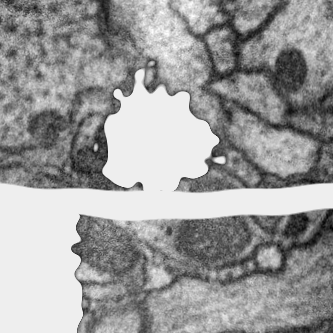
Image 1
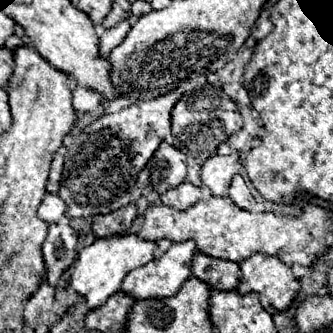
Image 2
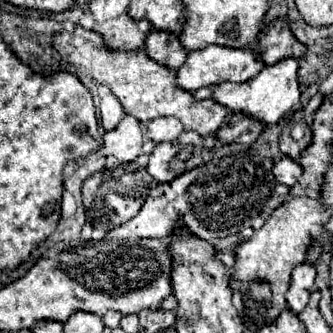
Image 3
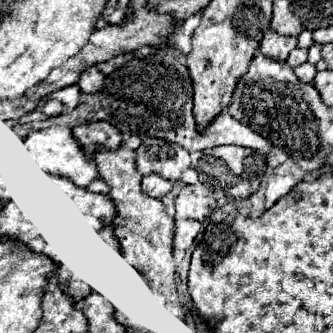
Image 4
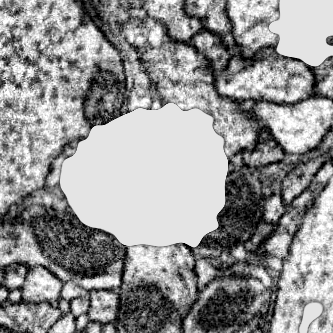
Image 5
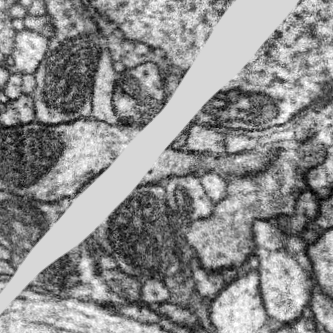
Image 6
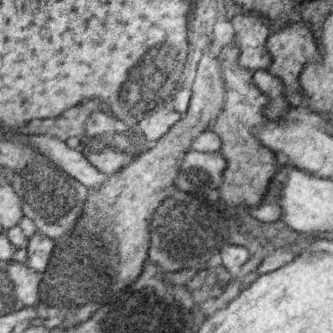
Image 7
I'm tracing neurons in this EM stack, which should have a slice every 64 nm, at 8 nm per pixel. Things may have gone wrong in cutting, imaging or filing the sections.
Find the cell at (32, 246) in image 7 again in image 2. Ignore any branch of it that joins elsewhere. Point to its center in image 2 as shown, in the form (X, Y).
(120, 8)

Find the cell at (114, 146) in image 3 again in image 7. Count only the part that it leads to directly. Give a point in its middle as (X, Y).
(152, 129)

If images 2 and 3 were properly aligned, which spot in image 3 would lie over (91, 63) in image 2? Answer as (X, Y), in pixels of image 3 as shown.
(197, 291)

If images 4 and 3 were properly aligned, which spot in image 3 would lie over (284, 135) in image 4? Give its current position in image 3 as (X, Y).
(93, 255)

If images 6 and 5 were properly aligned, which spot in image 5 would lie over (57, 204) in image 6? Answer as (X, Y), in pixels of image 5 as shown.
(203, 270)

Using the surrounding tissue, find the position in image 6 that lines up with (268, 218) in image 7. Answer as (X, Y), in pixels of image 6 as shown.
(204, 292)

